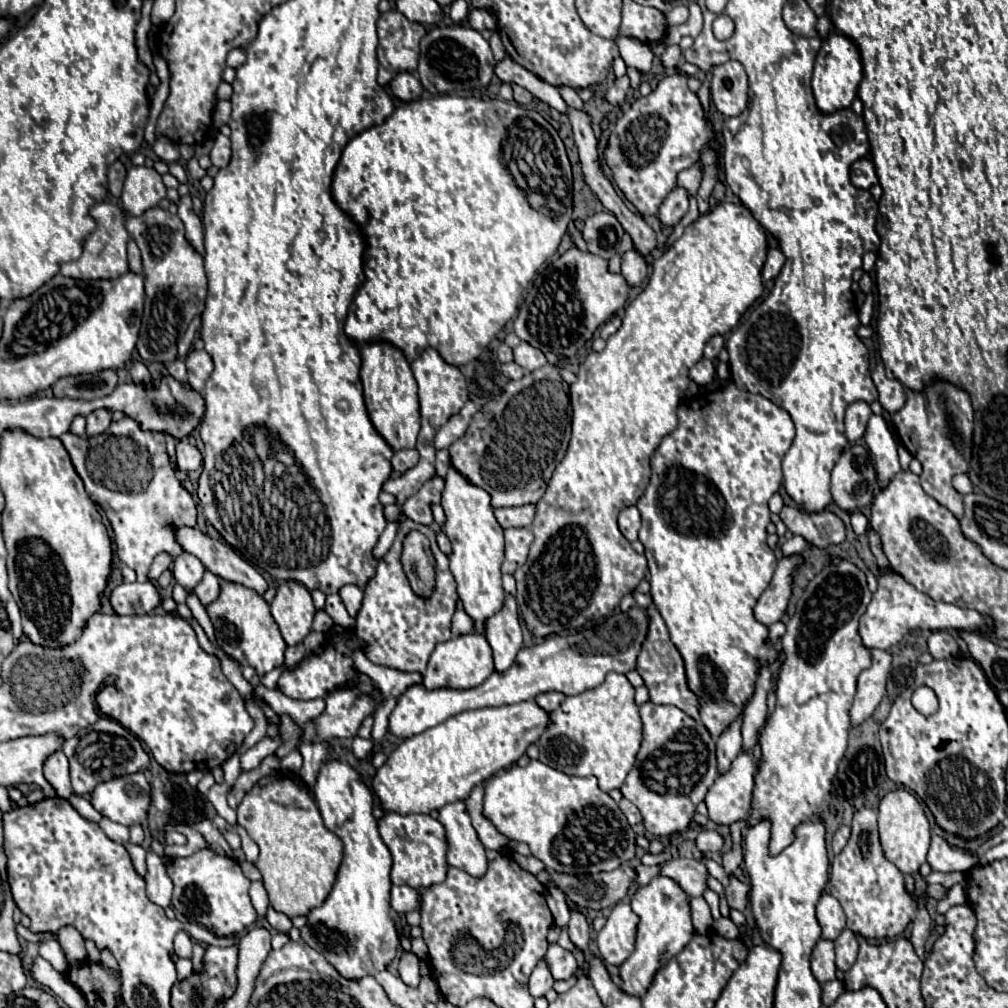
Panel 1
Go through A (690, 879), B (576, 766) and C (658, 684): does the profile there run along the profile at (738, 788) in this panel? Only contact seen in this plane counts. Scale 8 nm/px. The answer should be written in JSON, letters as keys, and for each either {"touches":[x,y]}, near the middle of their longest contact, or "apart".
{"A":"apart","B":"apart","C":"apart"}

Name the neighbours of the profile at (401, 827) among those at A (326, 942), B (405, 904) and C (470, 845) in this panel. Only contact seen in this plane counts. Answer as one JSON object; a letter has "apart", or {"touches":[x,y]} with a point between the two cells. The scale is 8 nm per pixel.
{"A":{"touches":[388,850]},"B":{"touches":[407,885]},"C":{"touches":[446,840]}}

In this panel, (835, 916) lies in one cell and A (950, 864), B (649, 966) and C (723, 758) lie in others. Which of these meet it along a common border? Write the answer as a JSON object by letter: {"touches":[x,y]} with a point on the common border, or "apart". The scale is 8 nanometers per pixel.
{"A":"apart","B":"apart","C":"apart"}

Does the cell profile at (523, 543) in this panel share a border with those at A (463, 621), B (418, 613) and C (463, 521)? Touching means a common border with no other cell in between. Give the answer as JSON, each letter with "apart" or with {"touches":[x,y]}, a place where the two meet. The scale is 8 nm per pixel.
{"A":"apart","B":"apart","C":{"touches":[503,551]}}

